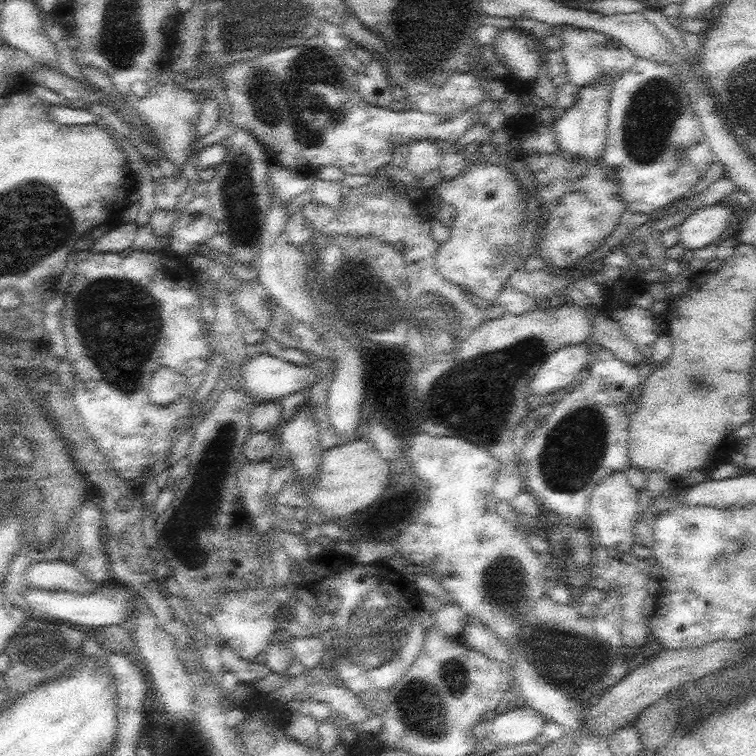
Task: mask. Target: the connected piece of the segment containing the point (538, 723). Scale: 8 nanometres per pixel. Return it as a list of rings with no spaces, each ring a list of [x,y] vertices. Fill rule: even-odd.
[[[530,706],[508,710],[498,714],[492,722],[480,722],[473,727],[475,744],[478,746],[485,739],[498,748],[509,745],[522,745],[534,742],[544,733],[547,718]]]

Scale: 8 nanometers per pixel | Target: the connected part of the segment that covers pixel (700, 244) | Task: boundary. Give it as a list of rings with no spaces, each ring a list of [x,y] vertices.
[[[726,203],[702,208],[676,227],[680,229],[679,243],[694,252],[717,244],[730,233],[730,226],[736,221],[734,210]]]

